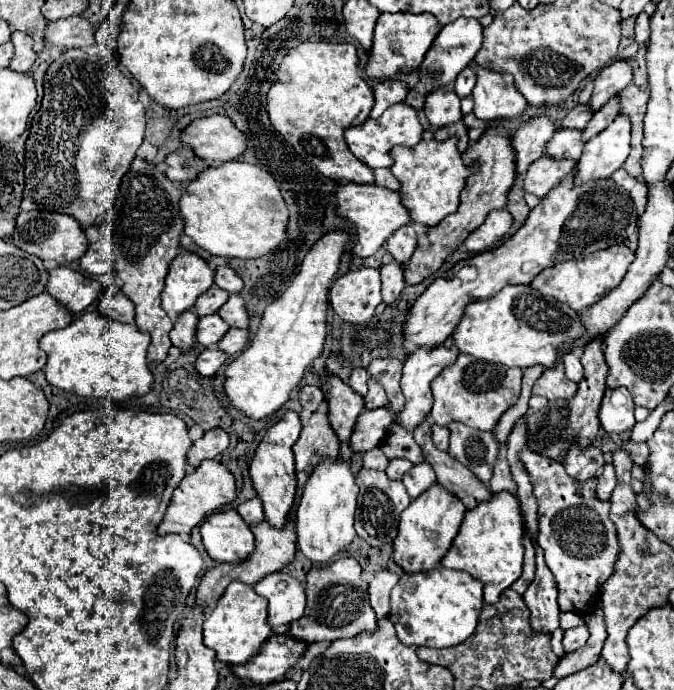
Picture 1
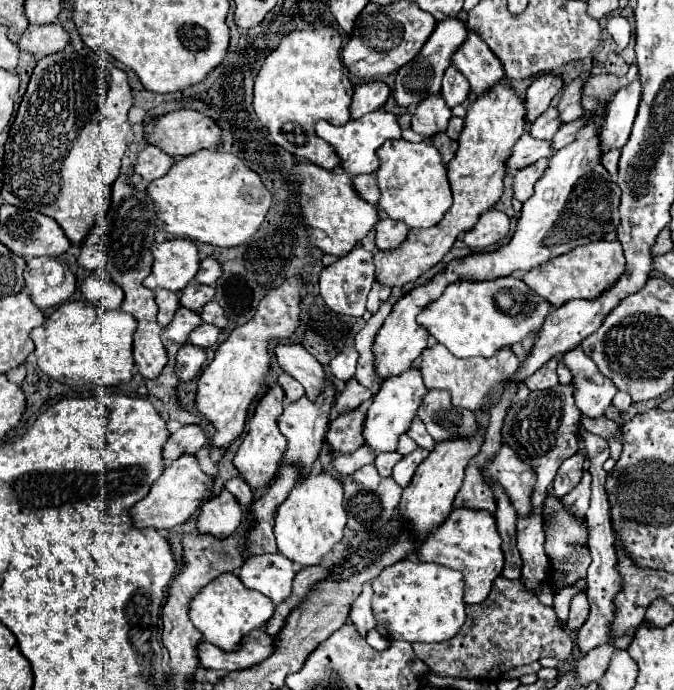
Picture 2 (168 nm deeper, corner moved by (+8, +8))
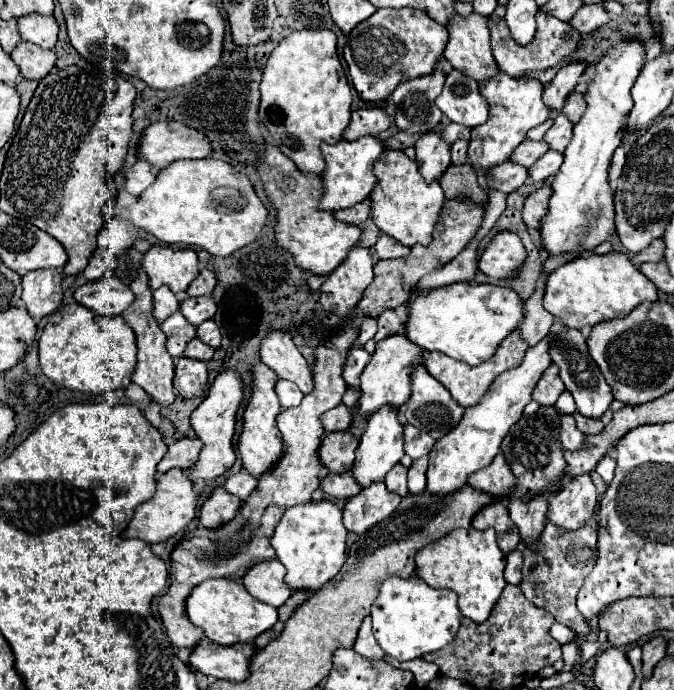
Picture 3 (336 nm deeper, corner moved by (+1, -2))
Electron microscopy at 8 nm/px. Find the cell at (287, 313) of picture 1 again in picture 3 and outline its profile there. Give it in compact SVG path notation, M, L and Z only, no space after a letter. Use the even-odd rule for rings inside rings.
M227 370L223 374L219 374L215 378L215 382L211 384L205 400L193 410L191 414L191 428L195 430L197 438L203 442L203 448L201 448L201 454L199 454L199 460L197 464L193 464L191 470L187 470L185 474L189 474L189 480L195 482L195 480L215 480L217 476L225 474L233 462L235 462L235 450L233 450L233 432L235 432L235 414L237 414L237 408L241 404L241 398L243 398L243 384L241 384L241 378L235 370Z

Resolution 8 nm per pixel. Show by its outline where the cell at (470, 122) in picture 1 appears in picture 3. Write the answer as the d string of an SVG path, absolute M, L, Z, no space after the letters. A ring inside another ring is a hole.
M457 140L451 146L451 160L453 164L465 164L467 162L467 140Z

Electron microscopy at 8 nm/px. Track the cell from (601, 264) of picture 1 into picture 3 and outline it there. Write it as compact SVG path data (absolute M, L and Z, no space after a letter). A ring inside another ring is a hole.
M587 254L575 258L547 278L543 306L569 328L585 328L615 318L625 318L641 302L657 302L657 288L623 254Z

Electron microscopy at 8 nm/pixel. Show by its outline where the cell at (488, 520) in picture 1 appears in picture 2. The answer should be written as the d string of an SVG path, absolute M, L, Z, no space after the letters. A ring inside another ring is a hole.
M454 508L446 522L434 530L426 542L420 546L420 560L436 562L464 574L466 584L466 604L484 602L490 594L490 586L494 578L502 574L504 568L504 552L502 552L502 538L496 528L496 520L486 510L470 510L470 508Z

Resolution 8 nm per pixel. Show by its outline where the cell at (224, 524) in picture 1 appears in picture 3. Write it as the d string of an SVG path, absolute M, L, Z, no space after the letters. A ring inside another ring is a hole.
M223 486L215 488L211 496L201 504L199 512L199 522L205 528L219 528L221 524L229 522L237 510L239 510L241 500L229 492L225 492Z

